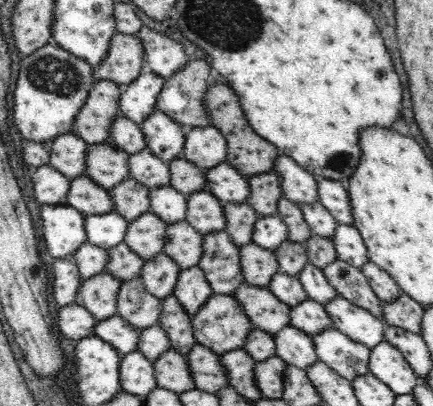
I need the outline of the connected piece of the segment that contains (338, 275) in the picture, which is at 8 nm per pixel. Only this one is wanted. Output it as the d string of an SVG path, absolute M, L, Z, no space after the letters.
M341 259L325 265L322 270L327 281L341 296L348 299L353 305L371 311L373 315L377 316L377 319L383 321L381 300L369 285L362 270Z

